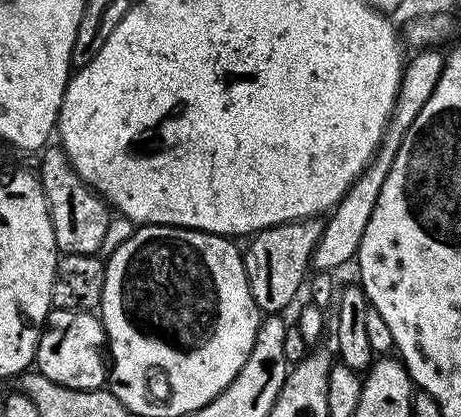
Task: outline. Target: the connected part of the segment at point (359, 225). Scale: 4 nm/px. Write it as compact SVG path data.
M420 49L414 56L416 58L412 62L410 59L403 67L399 95L395 98L395 107L391 113L391 118L387 121L387 130L383 134L378 152L371 157L371 162L363 169L361 176L357 176L357 180L349 188L349 192L336 204L335 209L330 211L329 217L323 222L323 231L317 240L317 248L313 248L313 256L311 257L311 266L316 271L336 272L335 270L341 269L350 258L352 261L358 255L361 236L365 236L365 227L369 224L369 216L373 216L373 208L377 208L377 196L381 196L381 188L385 184L385 176L389 176L389 172L393 168L393 160L397 156L397 152L401 148L409 128L413 124L413 120L417 120L417 112L421 112L421 108L425 108L425 100L429 100L429 96L433 96L433 88L437 88L437 80L441 80L443 59L445 57L442 49Z

